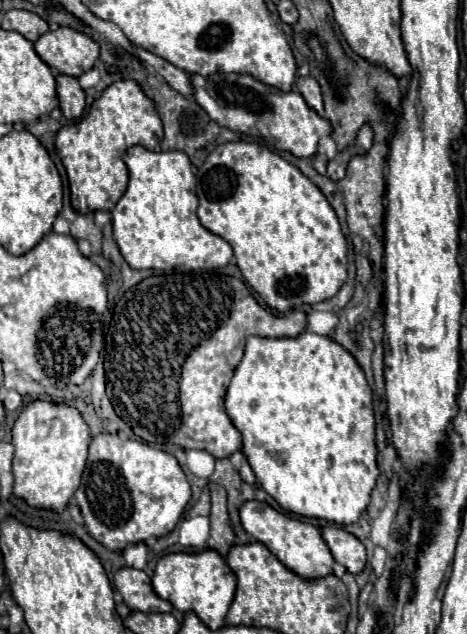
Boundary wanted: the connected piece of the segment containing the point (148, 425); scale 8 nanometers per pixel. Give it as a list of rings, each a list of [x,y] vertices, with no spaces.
[[[218,271],[156,273],[128,289],[114,307],[104,347],[106,393],[118,417],[144,441],[204,449],[214,457],[228,457],[242,447],[242,435],[224,409],[224,395],[244,355],[246,337],[294,337],[302,331],[306,331],[304,311],[272,313],[260,307],[242,279]]]

